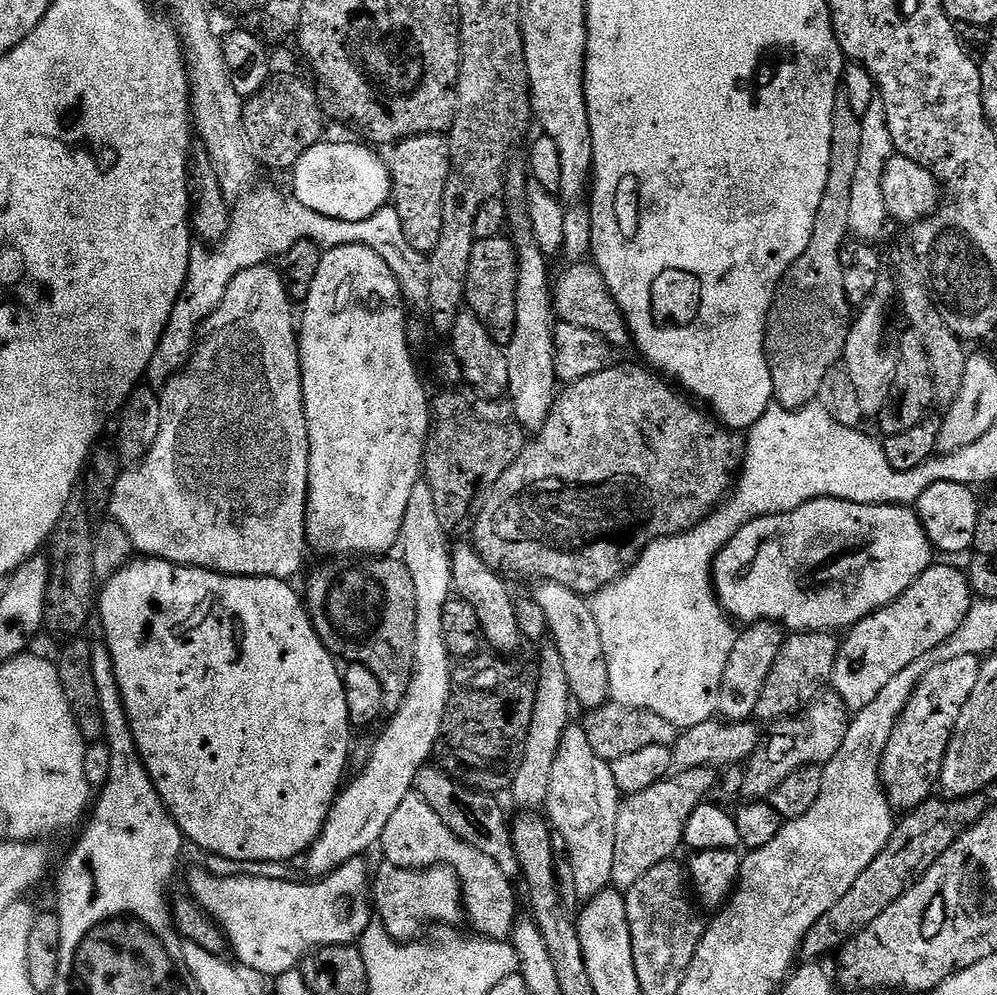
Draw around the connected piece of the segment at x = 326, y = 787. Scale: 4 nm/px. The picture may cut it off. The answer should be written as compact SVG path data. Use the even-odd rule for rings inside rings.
M133 559L125 563L103 585L104 593L101 596L99 593L98 596L98 620L100 616L104 623L103 639L114 658L118 686L122 690L136 749L140 751L140 761L144 763L158 794L164 799L165 808L180 827L181 833L187 839L189 836L201 848L201 853L242 862L292 862L295 856L303 857L320 838L328 812L341 791L340 779L348 764L353 725L350 723L341 669L336 669L337 661L316 633L301 593L299 596L291 588L293 585L289 581L279 580L277 576L224 576L221 572L171 564L168 560L136 559L140 560ZM272 680L280 680L284 688L292 688L288 680L300 680L300 688L292 688L292 692L308 692L308 696L316 696L316 712L320 712L320 724L316 724L316 720L304 720L304 704L308 704L308 716L312 716L312 700L304 700L304 696L296 696L296 700L288 696L288 720L284 720L284 724L276 724L276 712L272 712L272 696L268 696L268 692L272 692Z

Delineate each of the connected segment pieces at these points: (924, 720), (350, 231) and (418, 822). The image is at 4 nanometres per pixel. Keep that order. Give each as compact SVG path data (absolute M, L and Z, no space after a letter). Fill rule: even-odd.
M980 656L955 658L952 662L934 666L915 681L912 697L893 730L889 744L885 746L880 765L884 791L893 809L917 808L933 795L932 787L937 787L944 756L953 743L952 731L955 730L968 699L972 700L977 695L981 685L981 665Z
M288 196L284 204L280 204L280 200L268 200L268 208L272 208L272 204L276 204L276 228L268 228L268 248L272 248L272 244L280 244L280 258L286 256L282 251L284 244L296 248L301 245L302 240L312 240L322 250L341 248L344 245L366 244L374 247L374 250L395 268L397 280L402 280L408 284L408 288L413 289L413 296L407 300L411 305L424 306L429 303L429 282L432 271L429 257L411 246L395 205L382 206L368 219L362 221L342 221L312 211L292 196Z
M411 794L412 796L399 797L400 805L390 820L386 823L385 832L381 834L379 847L384 847L384 856L389 865L400 868L434 868L443 866L452 869L456 873L456 879L462 885L462 908L466 913L466 920L473 924L475 931L481 937L491 938L493 940L504 940L511 937L514 931L516 920L516 896L512 893L514 888L513 881L506 878L498 865L487 857L486 854L480 853L474 846L470 846L467 842L462 841L448 828L443 817L439 812L434 811L427 800L419 794Z

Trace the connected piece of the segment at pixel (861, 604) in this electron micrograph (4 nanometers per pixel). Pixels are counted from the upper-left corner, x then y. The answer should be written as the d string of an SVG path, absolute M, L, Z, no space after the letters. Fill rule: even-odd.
M811 500L798 510L783 512L777 516L759 516L757 520L740 527L731 542L716 556L712 567L712 578L715 581L716 597L720 607L728 613L733 621L741 620L744 626L760 621L779 622L789 633L831 632L836 628L851 629L859 620L865 620L880 608L887 608L906 591L926 569L933 567L934 547L919 515L911 507L903 504L855 504L845 500Z

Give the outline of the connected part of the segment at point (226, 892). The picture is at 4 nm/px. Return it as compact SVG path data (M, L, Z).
M357 858L348 860L340 868L332 872L331 875L326 875L319 882L312 882L316 884L292 884L291 879L287 880L271 880L270 878L262 877L250 877L250 876L230 876L230 877L218 877L212 876L210 873L203 870L197 870L192 872L188 876L188 888L190 891L191 899L195 900L217 924L220 925L221 930L224 932L224 937L228 939L228 947L231 955L236 955L235 959L239 961L241 965L249 973L261 972L264 976L272 976L271 978L278 978L283 972L291 972L304 960L309 953L315 949L323 947L320 940L342 940L345 945L355 945L359 941L363 932L366 931L368 924L373 919L374 908L370 903L370 870L363 864L364 860Z

